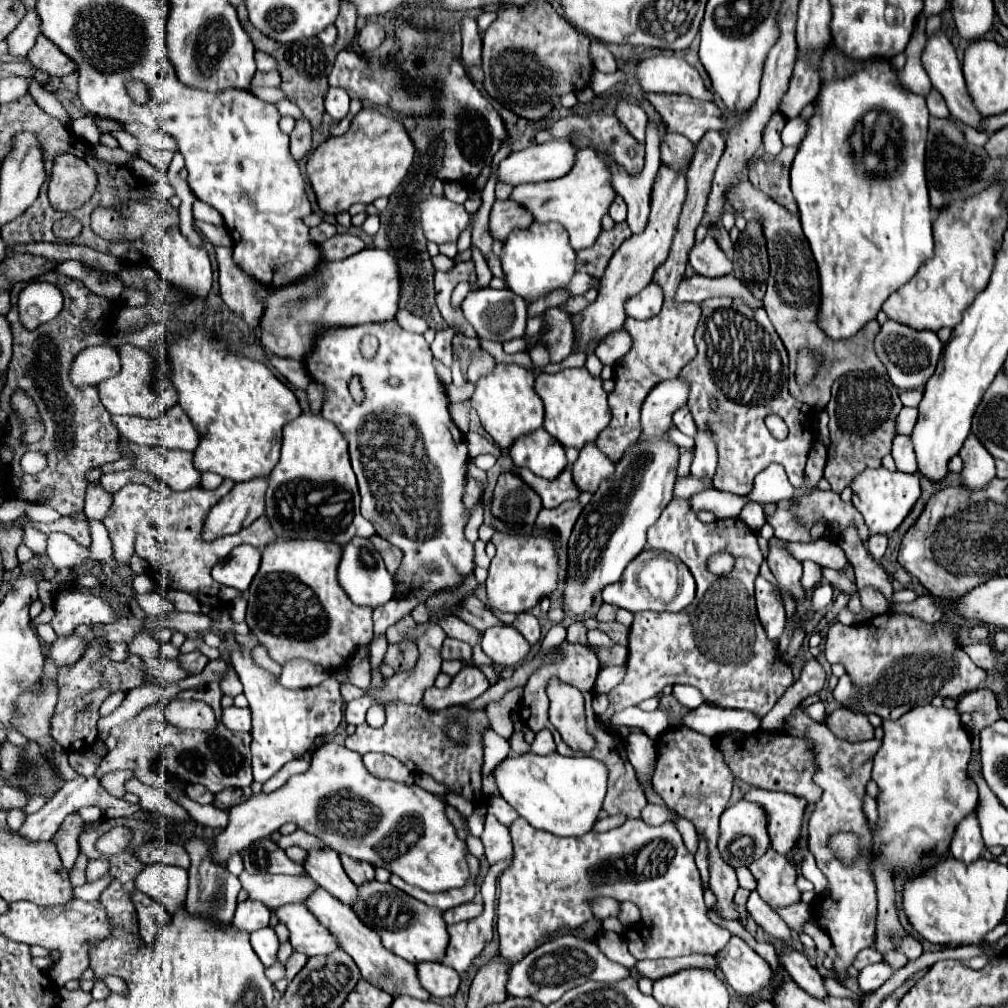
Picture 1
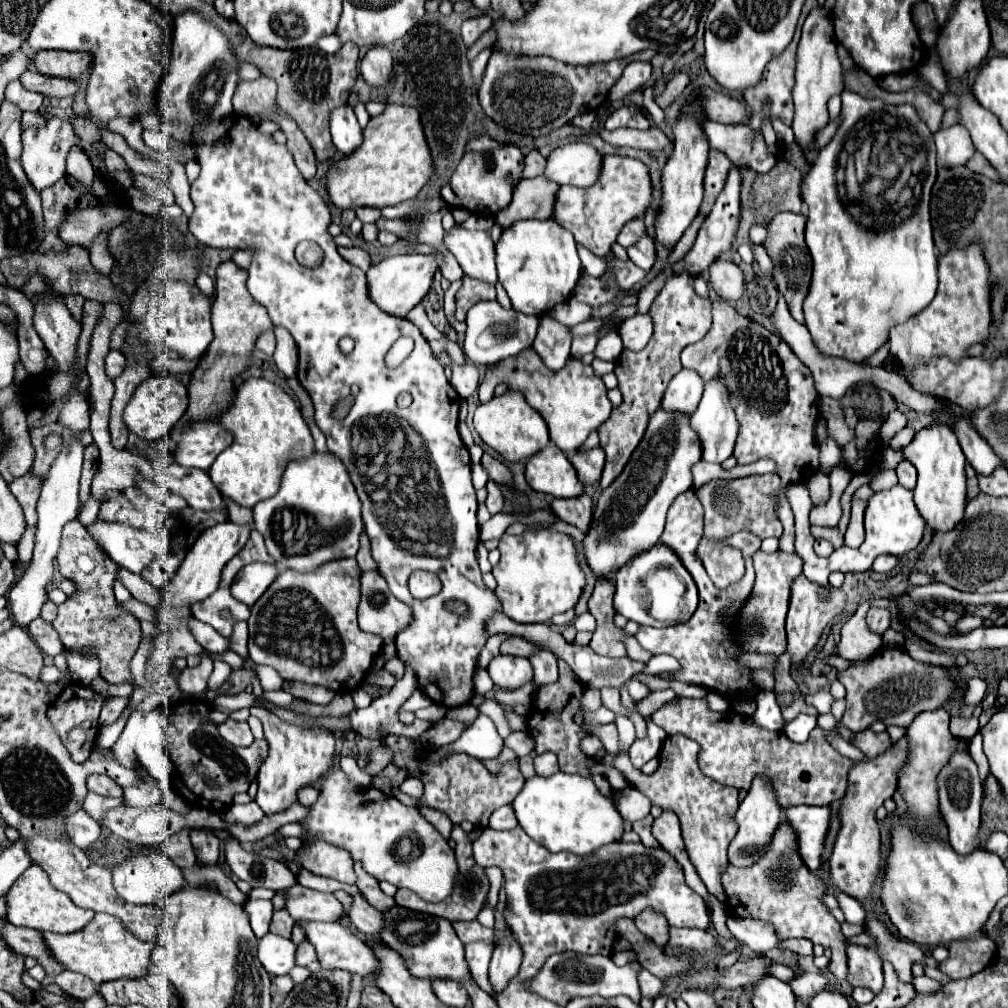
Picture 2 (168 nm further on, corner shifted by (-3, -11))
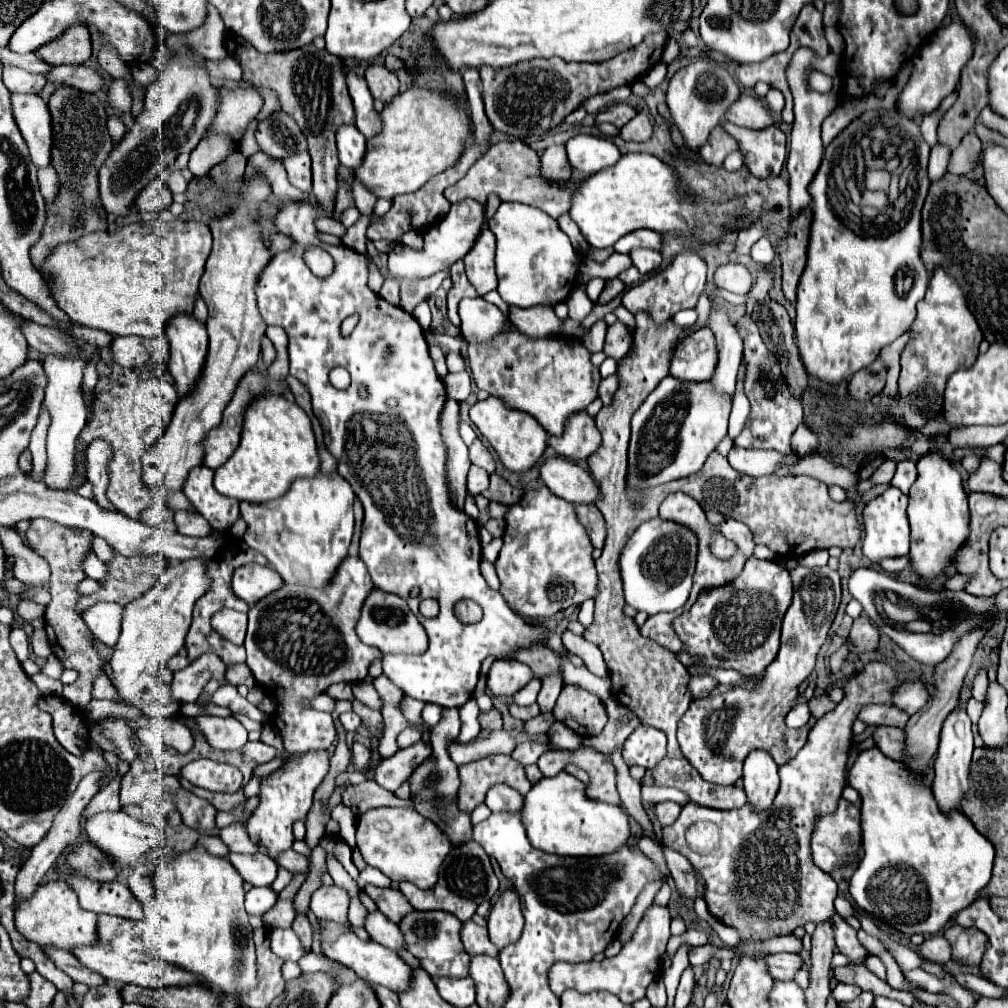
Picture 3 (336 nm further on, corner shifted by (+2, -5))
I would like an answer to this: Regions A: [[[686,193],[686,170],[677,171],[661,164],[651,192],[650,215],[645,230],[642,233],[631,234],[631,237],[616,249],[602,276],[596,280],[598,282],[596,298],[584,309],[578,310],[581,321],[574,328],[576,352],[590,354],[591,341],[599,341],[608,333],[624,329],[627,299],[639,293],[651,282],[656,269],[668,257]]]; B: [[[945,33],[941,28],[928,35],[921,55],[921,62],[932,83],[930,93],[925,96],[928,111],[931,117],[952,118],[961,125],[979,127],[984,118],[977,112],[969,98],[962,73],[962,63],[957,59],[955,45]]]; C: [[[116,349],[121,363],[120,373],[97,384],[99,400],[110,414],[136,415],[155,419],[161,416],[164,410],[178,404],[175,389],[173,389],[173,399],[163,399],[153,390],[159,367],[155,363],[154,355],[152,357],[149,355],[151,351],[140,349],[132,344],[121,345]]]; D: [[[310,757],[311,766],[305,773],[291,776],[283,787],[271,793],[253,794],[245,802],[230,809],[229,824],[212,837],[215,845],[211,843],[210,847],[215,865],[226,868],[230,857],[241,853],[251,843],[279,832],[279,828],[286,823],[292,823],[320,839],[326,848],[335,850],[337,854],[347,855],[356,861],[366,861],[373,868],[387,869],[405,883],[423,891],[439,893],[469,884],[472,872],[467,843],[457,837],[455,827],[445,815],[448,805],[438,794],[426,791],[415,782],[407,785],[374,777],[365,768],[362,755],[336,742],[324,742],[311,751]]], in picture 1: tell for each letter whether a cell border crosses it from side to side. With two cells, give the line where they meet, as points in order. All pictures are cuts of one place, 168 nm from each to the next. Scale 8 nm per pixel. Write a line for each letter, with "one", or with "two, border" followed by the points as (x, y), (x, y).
A: one
B: two, border (932, 88), (942, 96), (950, 117)
C: one
D: one

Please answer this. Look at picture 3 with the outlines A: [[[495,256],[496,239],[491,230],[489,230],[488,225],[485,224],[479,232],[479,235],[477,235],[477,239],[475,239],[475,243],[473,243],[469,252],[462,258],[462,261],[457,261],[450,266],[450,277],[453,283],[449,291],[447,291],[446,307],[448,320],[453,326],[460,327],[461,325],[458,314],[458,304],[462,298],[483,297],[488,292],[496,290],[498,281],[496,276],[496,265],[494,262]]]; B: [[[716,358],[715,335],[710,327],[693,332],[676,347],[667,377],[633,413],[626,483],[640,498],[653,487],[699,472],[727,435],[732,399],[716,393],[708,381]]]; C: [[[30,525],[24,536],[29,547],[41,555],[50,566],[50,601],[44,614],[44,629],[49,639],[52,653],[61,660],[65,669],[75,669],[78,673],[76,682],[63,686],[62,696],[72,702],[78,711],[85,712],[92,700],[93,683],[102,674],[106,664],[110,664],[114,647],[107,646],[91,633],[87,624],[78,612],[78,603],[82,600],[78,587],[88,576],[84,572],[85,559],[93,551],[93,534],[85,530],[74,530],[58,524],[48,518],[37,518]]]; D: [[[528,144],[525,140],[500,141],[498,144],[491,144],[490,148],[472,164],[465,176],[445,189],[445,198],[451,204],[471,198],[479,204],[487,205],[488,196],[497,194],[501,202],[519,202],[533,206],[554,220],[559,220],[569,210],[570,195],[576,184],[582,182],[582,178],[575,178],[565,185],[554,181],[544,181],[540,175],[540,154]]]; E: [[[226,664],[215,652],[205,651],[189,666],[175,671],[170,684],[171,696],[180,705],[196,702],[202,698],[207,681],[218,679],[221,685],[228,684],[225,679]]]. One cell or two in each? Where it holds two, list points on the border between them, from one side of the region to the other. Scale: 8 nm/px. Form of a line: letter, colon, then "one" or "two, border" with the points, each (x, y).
A: two, border (463, 261), (466, 277), (480, 296)
B: two, border (667, 375), (686, 382), (708, 381)
C: one
D: one
E: one

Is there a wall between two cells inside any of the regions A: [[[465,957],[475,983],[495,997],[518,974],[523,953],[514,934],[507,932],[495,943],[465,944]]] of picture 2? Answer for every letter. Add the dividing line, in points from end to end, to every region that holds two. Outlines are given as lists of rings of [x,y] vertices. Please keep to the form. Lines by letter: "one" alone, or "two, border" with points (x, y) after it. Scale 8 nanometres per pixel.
A: two, border (495, 943), (488, 965), (488, 978), (495, 994)

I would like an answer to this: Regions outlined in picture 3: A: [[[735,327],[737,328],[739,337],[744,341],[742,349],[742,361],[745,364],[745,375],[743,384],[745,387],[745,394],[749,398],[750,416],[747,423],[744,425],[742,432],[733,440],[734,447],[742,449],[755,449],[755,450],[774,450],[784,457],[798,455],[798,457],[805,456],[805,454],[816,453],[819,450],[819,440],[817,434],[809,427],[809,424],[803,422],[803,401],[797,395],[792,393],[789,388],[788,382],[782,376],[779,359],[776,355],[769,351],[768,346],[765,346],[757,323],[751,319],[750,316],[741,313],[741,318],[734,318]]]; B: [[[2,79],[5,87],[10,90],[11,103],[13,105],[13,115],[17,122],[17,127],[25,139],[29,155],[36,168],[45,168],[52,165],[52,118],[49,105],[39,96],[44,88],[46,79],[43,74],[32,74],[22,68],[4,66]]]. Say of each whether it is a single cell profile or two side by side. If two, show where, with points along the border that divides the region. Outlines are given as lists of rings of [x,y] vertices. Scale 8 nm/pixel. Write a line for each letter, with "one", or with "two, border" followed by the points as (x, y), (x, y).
A: two, border (802, 421), (794, 429), (791, 437), (792, 447), (797, 454)
B: two, border (11, 93), (36, 93), (38, 95)

